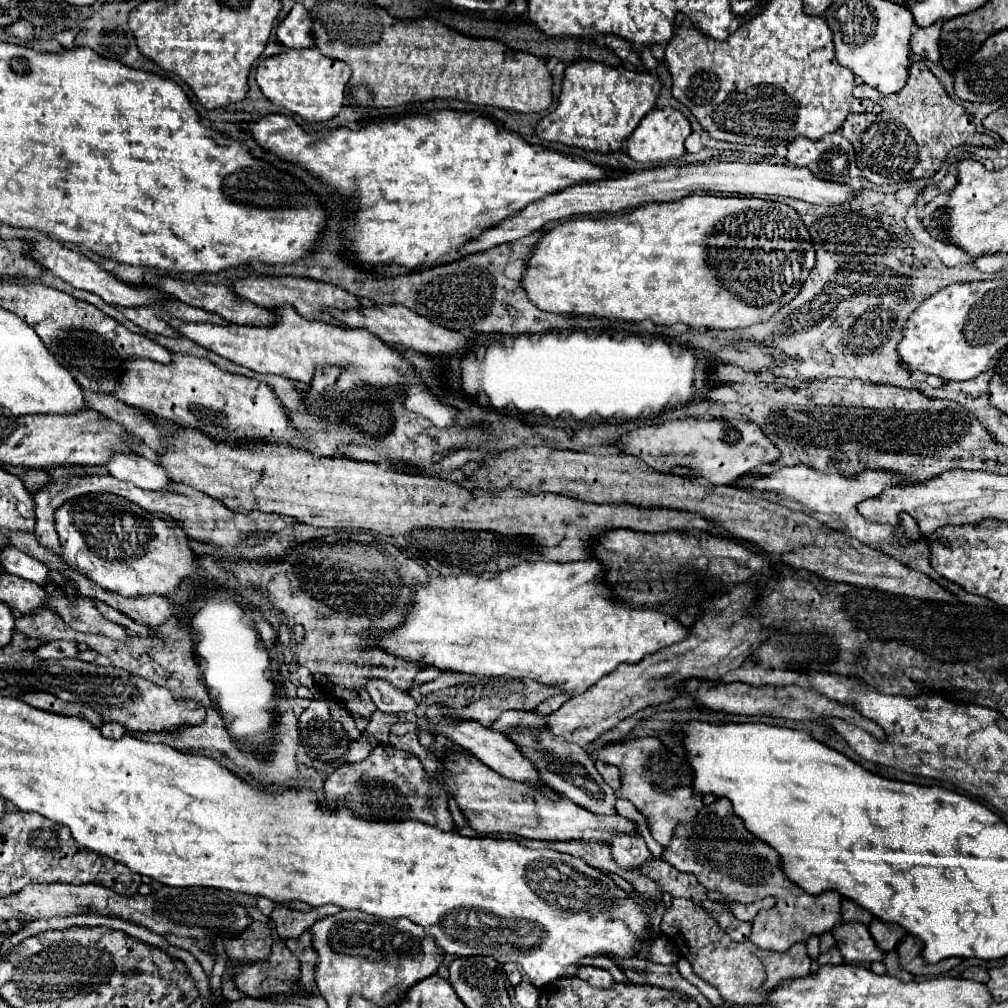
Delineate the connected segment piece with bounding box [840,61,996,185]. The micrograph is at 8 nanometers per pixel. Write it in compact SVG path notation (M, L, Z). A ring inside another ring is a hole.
M916 61L910 67L908 85L896 95L880 95L870 85L856 85L854 97L874 99L882 105L882 113L850 113L842 125L842 135L856 149L856 159L862 175L876 185L890 185L900 181L912 181L932 177L950 149L960 145L994 147L996 141L990 135L980 135L972 123L972 115L958 103L954 103L926 61Z

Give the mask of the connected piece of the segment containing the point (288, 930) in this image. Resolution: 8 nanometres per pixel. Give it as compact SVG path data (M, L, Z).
M276 905L270 919L276 925L276 931L282 939L298 939L308 927L312 927L316 923L316 919L322 919L324 913L322 909L312 909L308 913L300 913L296 909L284 907L284 905Z

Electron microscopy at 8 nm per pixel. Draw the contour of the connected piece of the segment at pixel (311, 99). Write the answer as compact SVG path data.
M288 49L274 57L260 61L256 81L262 93L290 113L298 113L306 121L328 121L340 113L344 103L344 89L350 79L350 67L344 61L324 57L320 49Z

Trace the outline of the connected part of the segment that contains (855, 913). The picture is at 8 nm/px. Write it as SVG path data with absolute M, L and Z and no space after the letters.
M842 899L842 917L844 917L844 921L860 921L864 925L868 925L872 921L872 913L850 899Z

